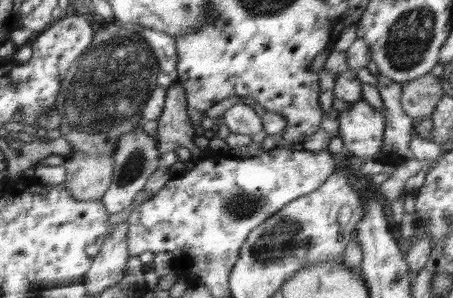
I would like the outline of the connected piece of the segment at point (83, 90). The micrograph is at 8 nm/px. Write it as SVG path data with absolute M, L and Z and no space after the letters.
M120 21L108 23L94 33L92 43L79 58L76 58L64 75L62 88L56 97L55 109L60 114L61 136L72 146L72 155L64 161L66 168L65 186L71 196L83 201L102 199L112 182L114 172L114 150L118 138L132 130L132 126L142 120L142 110L151 92L158 87L161 70L148 42L136 30L140 25L125 24Z

